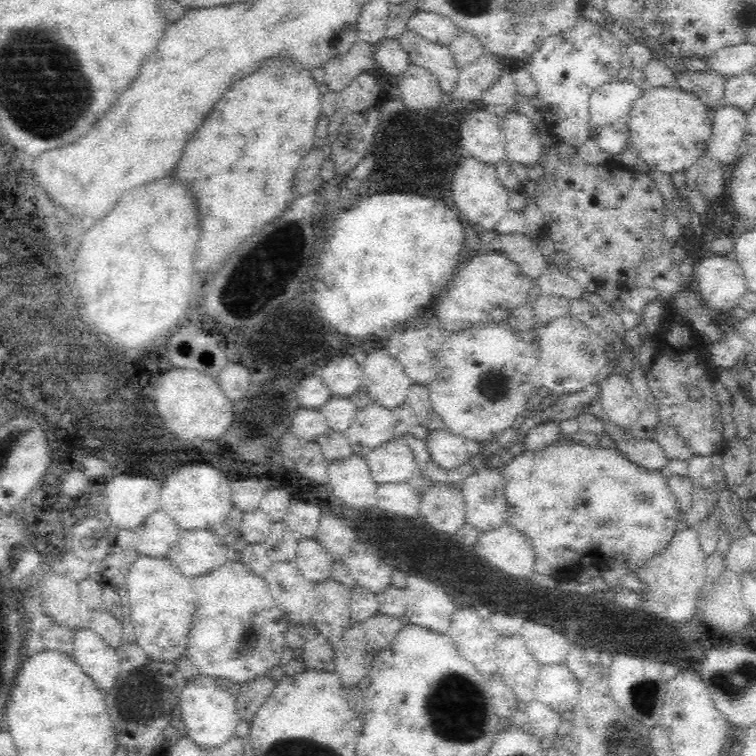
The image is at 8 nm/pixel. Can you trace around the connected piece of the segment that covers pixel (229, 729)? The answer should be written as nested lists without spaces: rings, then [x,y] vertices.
[[[200,675],[196,680],[186,681],[179,702],[185,736],[200,751],[217,751],[241,732],[237,726],[242,707],[237,704],[232,689],[210,677]]]

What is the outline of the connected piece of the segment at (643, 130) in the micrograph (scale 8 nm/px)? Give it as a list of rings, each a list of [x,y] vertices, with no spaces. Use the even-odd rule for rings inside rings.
[[[644,85],[641,95],[632,103],[628,112],[627,153],[638,156],[646,162],[648,170],[660,179],[673,181],[679,179],[687,166],[690,166],[706,150],[706,142],[711,134],[712,112],[700,101],[680,88],[652,87]]]

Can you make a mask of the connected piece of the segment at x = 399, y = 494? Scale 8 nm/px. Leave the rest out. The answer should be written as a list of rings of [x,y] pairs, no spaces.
[[[408,482],[382,484],[378,488],[380,510],[394,512],[394,514],[404,514],[404,516],[419,514],[419,497],[418,492]]]

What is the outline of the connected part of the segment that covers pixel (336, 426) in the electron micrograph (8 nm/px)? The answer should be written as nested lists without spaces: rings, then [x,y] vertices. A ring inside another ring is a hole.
[[[332,396],[319,411],[324,415],[328,429],[343,434],[350,428],[359,405],[360,399]]]

